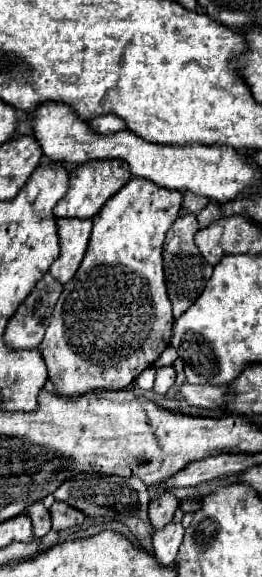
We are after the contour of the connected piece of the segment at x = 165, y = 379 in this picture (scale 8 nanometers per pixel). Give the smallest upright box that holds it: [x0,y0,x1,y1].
[153,365,175,395]

